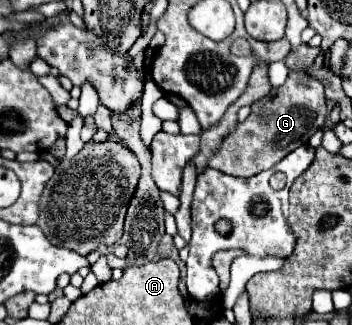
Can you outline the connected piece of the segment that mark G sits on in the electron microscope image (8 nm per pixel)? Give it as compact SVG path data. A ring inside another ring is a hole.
M292 71L282 87L274 87L264 99L252 103L252 113L248 115L248 119L244 123L238 123L236 131L224 139L220 149L210 157L208 167L226 171L228 175L236 175L236 177L252 177L264 169L272 169L290 151L294 151L296 147L306 143L314 135L314 131L318 127L322 127L324 123L326 123L326 97L324 97L322 83L310 75Z

